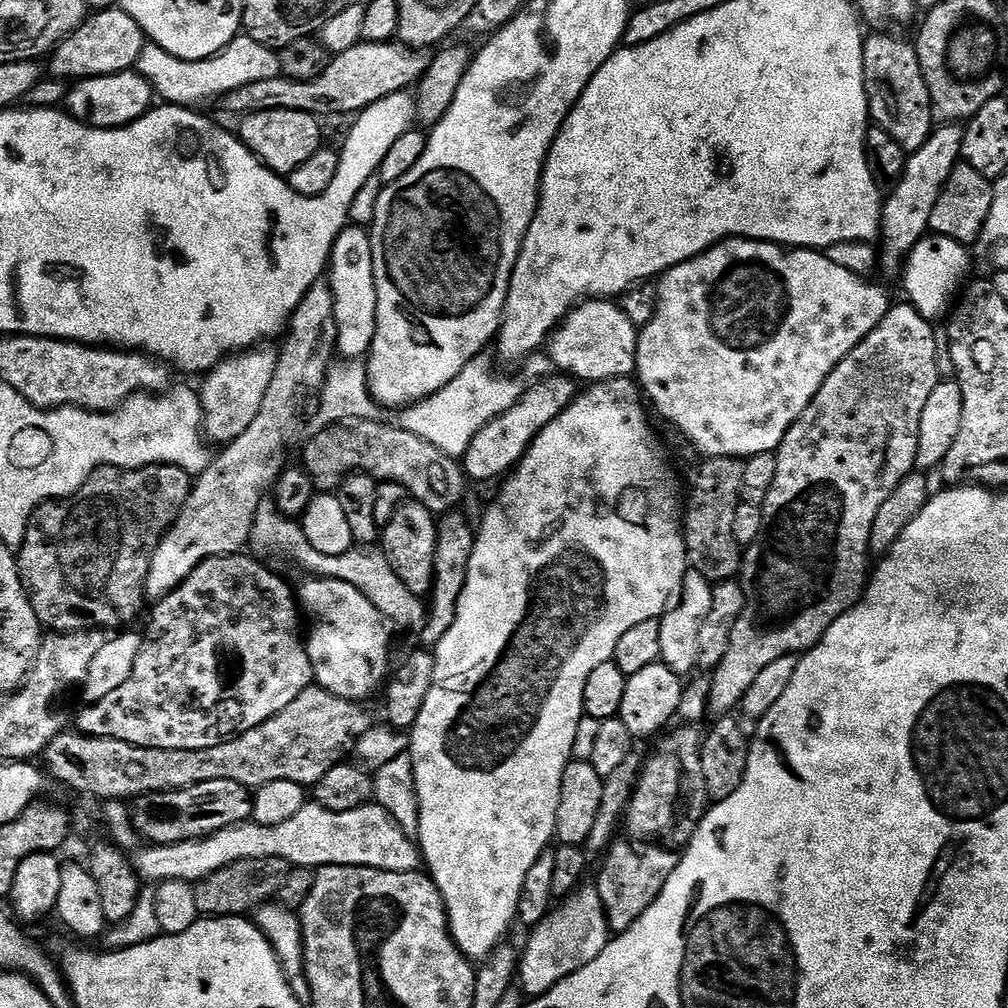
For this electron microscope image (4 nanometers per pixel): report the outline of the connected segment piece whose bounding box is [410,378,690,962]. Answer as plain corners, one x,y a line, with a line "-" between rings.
628,378
602,380
585,388
588,389
585,392
583,389
569,408
562,410
562,414
558,414
546,430
536,435
528,453
499,485
500,493
485,510
480,524
478,520
474,554
470,554
470,570
458,604
458,614
454,618
454,626
450,626
450,630
446,630
434,646
434,686
430,686
430,694
426,694
426,703
422,705
422,714
418,714
418,722
410,730
410,755
414,762
420,811
418,847
427,875
432,877
444,899
452,940
460,947
460,953
473,962
487,960
497,947
505,943
504,935
518,920
516,911
518,898
522,898
522,882
526,882
530,866
534,866
534,862
549,851
551,844
548,843
553,843
558,798
562,794
562,774
569,760
573,759
574,734
578,734
578,722
585,716
582,694
586,691
590,673
597,666
612,660
618,641
626,630
638,626
638,622
655,620
668,611
674,597
683,589
684,576
690,571
682,527
682,496
680,500
676,472
640,405
641,389

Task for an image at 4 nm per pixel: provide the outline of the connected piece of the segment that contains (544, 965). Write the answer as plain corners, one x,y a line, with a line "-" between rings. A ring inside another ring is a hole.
581,887
561,904
564,905
549,912
544,921
531,929
529,936
532,937
524,950
522,948
518,984
525,997
535,998
554,990
558,982
570,978
570,974
582,970
582,966
590,966
590,962
594,962
594,958
598,958
598,954
602,954
608,945
608,919
596,887

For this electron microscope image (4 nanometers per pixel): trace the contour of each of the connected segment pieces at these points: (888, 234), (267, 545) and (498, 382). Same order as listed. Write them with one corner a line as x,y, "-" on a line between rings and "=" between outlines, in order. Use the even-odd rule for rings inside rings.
945,124
937,127
917,152
911,153
902,174
902,182
887,193
880,213
880,231
884,240
882,264
888,268
899,269
914,246
924,239
929,231
930,214
934,202
942,194
950,174
962,160
962,138
964,128
960,124
=
266,498
259,504
258,510
255,512
254,526
251,528
249,543
251,547
254,546
260,552
270,550
286,552
311,575
332,577
336,581
350,583
378,608
385,620
395,629
396,627
402,630
419,629
424,625
426,608
425,605
422,606
423,601
410,594
410,590
403,585
402,580
398,578
398,574
395,574
393,567
390,566
382,552
353,548
346,554
322,554
321,551
314,550
310,546
309,540
304,536
301,523
291,517
281,515
273,499
=
484,358
472,360
442,390
417,404
410,404
399,413
399,423
410,434
418,434
418,438
426,438
430,446
438,446
447,456
463,458
470,442
474,442
474,434
482,430
494,418
506,414
510,406
514,406
523,398
526,391
526,384
523,384
518,377
499,376

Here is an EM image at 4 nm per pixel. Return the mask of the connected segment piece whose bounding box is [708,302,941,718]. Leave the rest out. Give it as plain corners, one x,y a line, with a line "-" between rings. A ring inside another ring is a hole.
893,303
889,307
888,313
882,318
882,322
878,322
878,326
874,326
874,330
870,330
870,334
866,334
866,338
861,340
858,346
854,346
854,350
850,350
850,354
846,354
846,358
842,358
842,362
838,362
838,366
826,378
826,382
822,382
818,394
814,394
810,406
806,406
806,410
796,419
794,426
790,426
790,430
782,438
780,447
775,451
778,470
774,477
774,486
770,486
770,494
766,494
762,505
764,510
762,534
758,534
758,538
752,544
747,545
742,556
742,587
746,597
744,609
737,621
734,622
725,657
710,676
712,685
710,686
708,710
713,717
723,718
733,710
739,709
746,690
750,690
754,678
758,678
758,674
762,674
762,670
766,666
770,666
770,662
778,662
778,658
803,654
809,648
814,647
824,637
826,630
830,630
832,623
842,613
850,611
866,591
866,585
870,580
870,567
868,568
870,526
874,526
874,518
878,515
878,509
882,506
882,502
886,502
886,498
890,498
890,494
896,489
898,482
902,482
902,478
909,476
916,468
918,422
922,422
922,410
926,406
927,400
930,399
930,394
934,394
934,390
941,382
938,358
935,356
937,347
934,342
933,321
922,318
920,311
913,308
911,303
903,303

